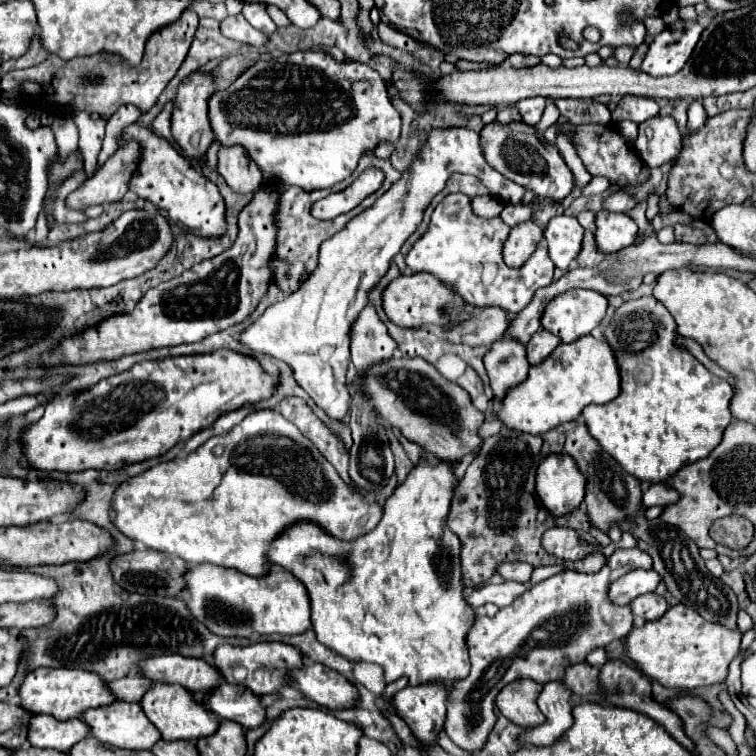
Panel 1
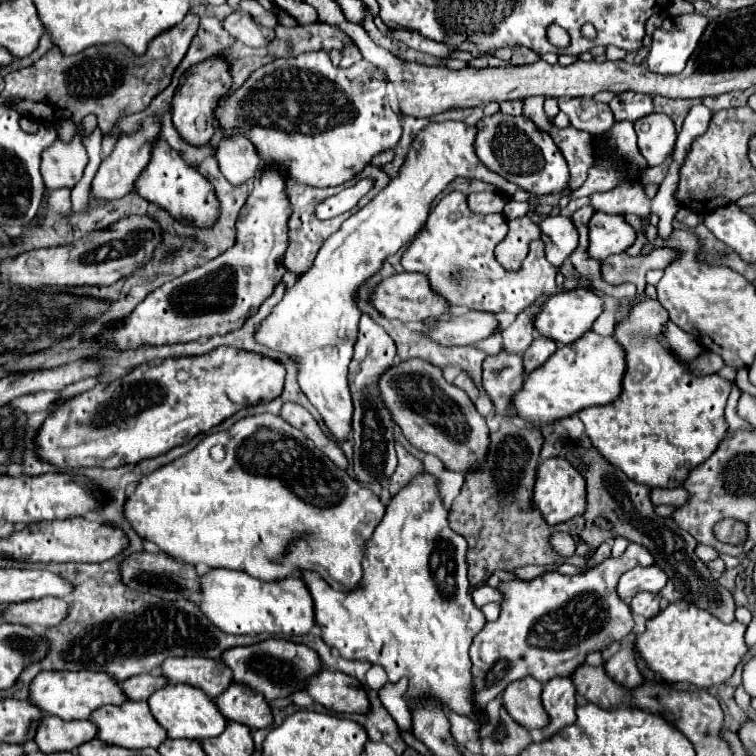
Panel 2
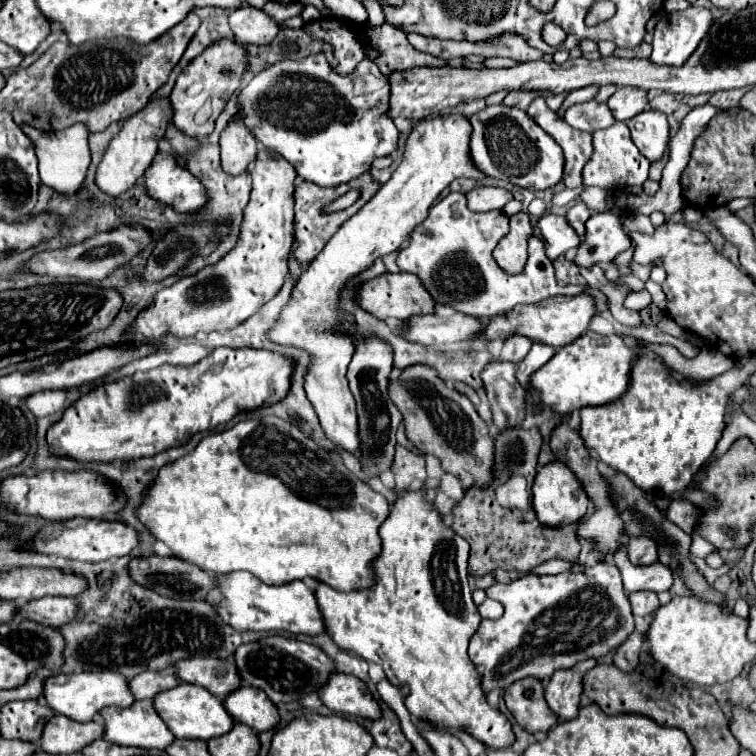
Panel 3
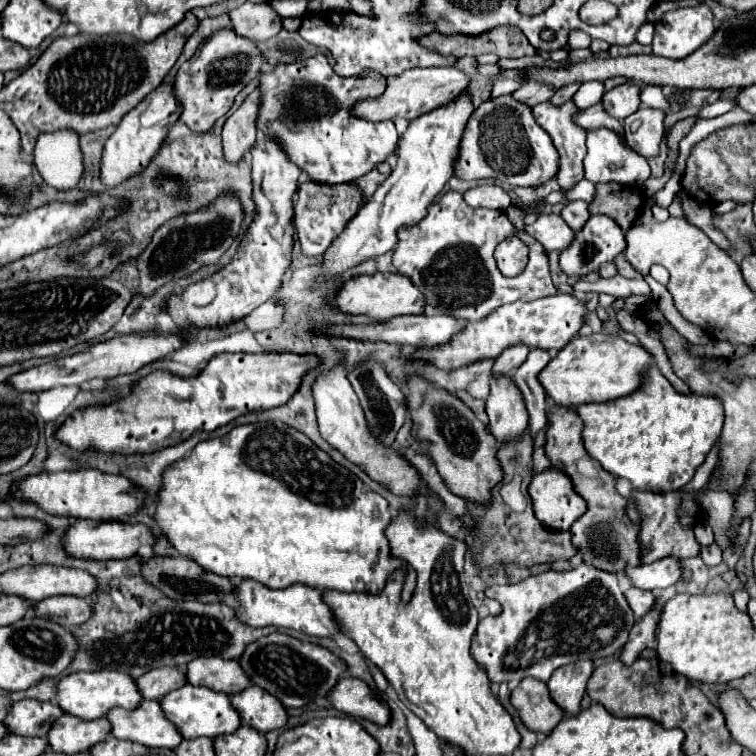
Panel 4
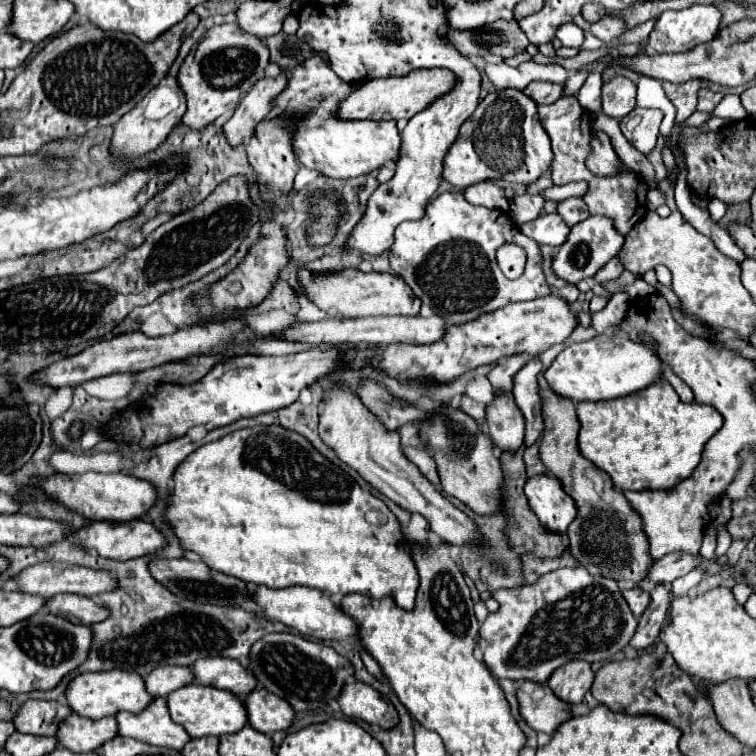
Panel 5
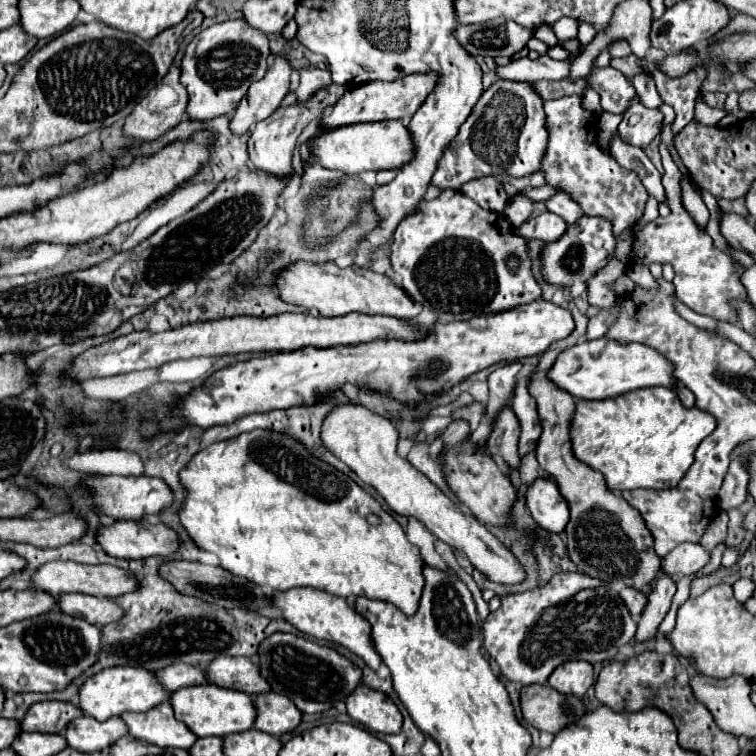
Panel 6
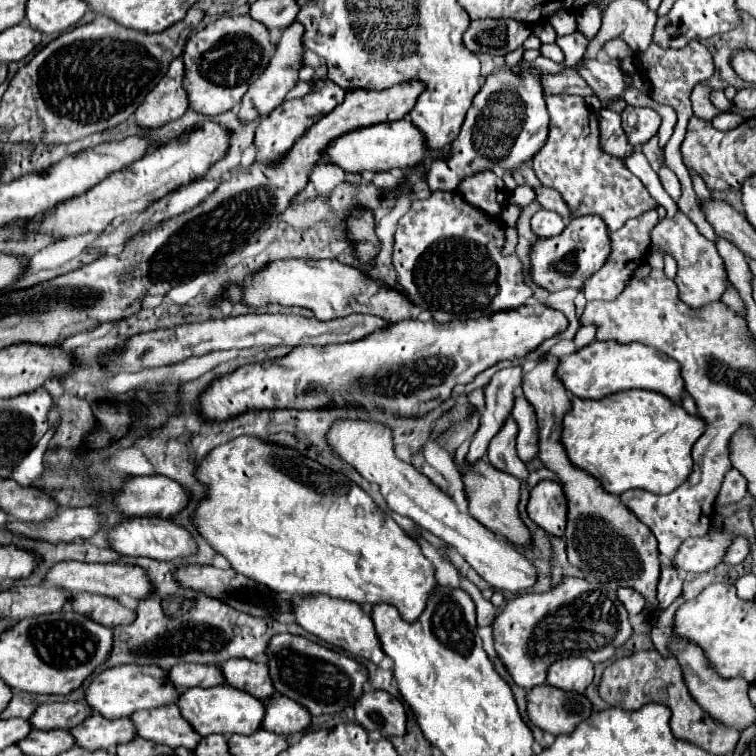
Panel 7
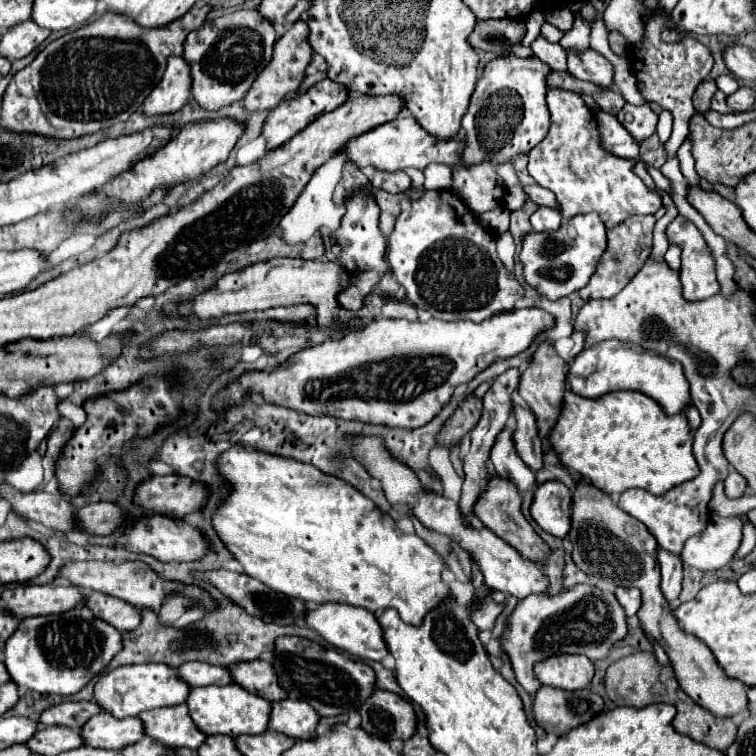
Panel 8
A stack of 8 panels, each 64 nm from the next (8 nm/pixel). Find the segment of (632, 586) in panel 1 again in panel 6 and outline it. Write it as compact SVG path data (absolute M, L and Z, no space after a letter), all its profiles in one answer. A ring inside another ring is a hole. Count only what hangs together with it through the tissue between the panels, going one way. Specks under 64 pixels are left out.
M682 542L664 558L664 572L670 576L694 574L710 562L712 552L700 542Z

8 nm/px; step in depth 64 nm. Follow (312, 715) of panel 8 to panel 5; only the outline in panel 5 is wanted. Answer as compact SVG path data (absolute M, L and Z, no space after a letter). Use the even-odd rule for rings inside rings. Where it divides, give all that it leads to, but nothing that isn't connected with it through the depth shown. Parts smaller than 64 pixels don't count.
M256 688L244 698L248 708L250 726L262 734L274 734L288 730L294 722L294 708L280 696L268 692L266 688Z

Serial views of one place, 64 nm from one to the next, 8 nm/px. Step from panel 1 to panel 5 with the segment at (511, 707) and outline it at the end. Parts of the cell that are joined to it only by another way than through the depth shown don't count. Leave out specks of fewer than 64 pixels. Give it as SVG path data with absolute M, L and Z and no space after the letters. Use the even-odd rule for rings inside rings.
M522 682L518 688L520 716L536 732L554 734L560 724L572 718L572 704L558 700L548 684Z

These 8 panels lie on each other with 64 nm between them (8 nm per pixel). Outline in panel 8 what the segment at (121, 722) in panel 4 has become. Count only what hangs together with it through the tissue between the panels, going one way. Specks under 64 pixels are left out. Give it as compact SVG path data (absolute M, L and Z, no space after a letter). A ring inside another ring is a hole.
M186 704L148 710L140 716L140 720L144 722L144 730L150 738L170 748L186 746L196 750L206 740L206 734L192 722Z

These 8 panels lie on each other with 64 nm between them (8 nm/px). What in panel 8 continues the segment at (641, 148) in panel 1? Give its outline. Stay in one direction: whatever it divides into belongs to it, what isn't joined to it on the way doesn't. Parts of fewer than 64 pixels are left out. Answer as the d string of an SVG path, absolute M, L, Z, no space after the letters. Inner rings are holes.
M626 104L626 106L618 112L618 122L620 122L638 142L642 142L644 138L648 138L648 136L654 134L656 122L658 122L658 114L654 114L648 104L644 104L644 106Z

